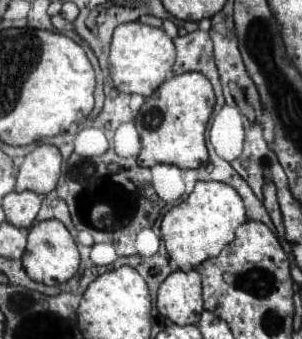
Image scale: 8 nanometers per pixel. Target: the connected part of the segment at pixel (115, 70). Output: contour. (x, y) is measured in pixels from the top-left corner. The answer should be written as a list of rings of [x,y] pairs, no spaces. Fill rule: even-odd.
[[[139,21],[123,23],[115,29],[109,53],[109,75],[113,85],[123,93],[139,93],[149,97],[165,79],[175,63],[175,45],[163,29],[143,25]]]

